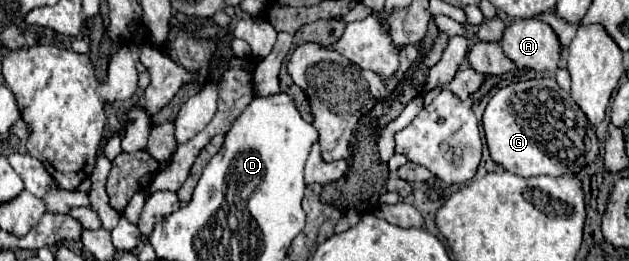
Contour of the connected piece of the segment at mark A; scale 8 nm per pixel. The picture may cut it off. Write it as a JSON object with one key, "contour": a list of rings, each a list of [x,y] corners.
{"contour":[[[517,19],[509,25],[501,47],[517,67],[555,71],[561,61],[561,41],[547,23],[537,19]]]}

